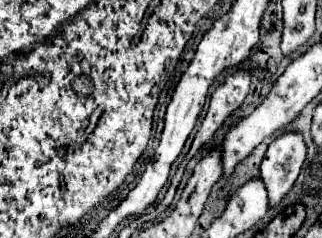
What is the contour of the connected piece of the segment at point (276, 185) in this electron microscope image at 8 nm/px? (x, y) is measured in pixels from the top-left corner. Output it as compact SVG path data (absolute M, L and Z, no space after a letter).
M288 131L268 145L260 165L260 177L266 183L270 205L278 205L294 185L306 159L306 143L302 133Z

